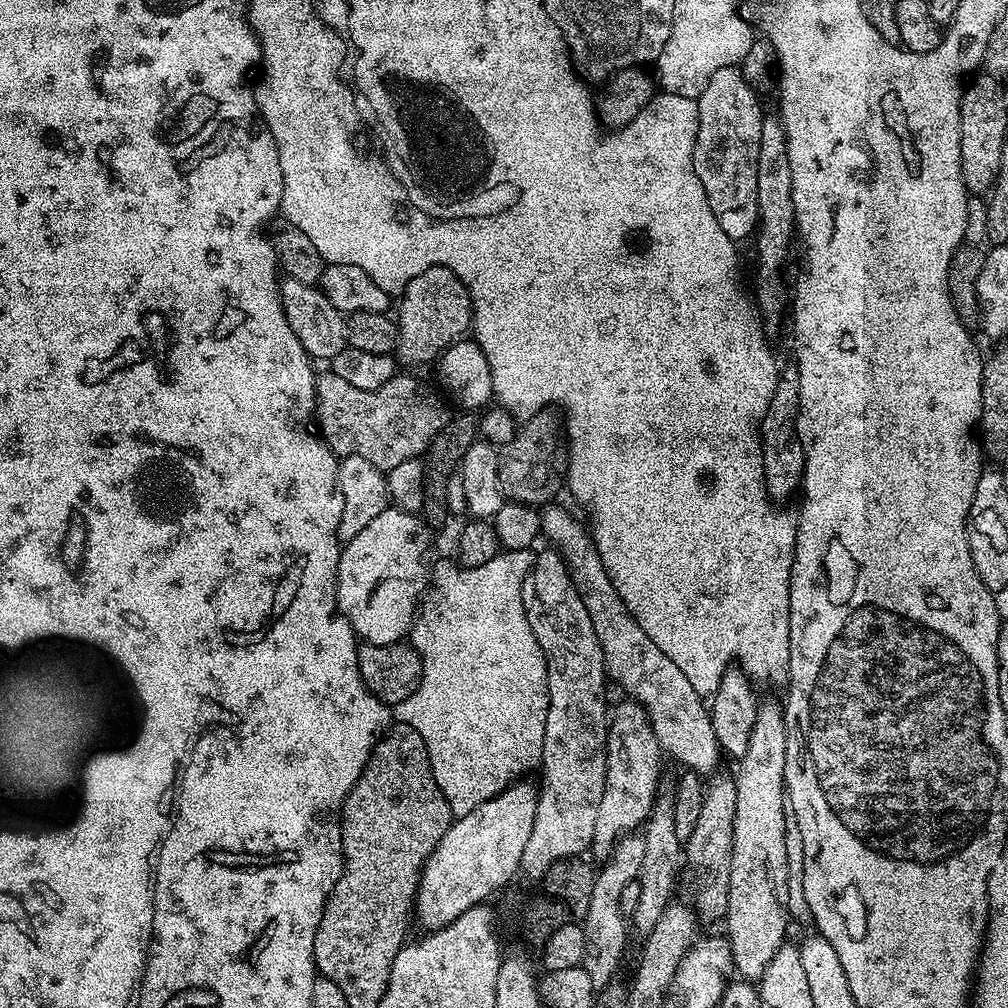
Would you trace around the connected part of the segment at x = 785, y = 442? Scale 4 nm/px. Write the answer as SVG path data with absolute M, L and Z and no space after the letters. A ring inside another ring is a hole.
M795 363L779 369L774 386L774 394L770 394L770 406L766 406L766 414L760 420L760 445L762 446L762 466L764 467L764 485L773 501L781 502L787 496L797 495L804 479L804 451L798 438L796 419L800 413L800 375Z

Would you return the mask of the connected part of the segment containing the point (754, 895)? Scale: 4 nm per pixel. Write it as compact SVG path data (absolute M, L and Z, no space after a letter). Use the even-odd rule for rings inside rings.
M761 703L756 709L754 718L754 730L750 733L750 746L746 746L746 754L739 757L738 764L740 769L734 772L736 781L736 809L734 810L734 834L732 835L732 857L730 858L730 886L728 887L728 914L726 925L728 924L728 933L726 939L730 950L732 951L732 967L743 979L749 982L759 981L760 975L766 970L770 958L774 958L776 951L780 949L781 944L785 943L790 925L788 915L788 863L786 862L786 818L789 813L786 811L786 789L784 786L784 767L786 766L786 738L788 737L788 727L784 725L784 709L779 703L764 704Z

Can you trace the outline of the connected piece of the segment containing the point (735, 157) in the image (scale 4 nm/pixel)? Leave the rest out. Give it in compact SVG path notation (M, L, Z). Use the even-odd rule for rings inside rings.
M739 67L718 70L710 79L706 90L696 101L698 106L698 138L694 142L694 162L696 173L706 190L706 198L710 202L710 210L714 218L718 218L718 226L722 226L722 234L726 234L733 242L741 242L753 235L758 227L758 150L762 138L762 122L765 113L760 112L757 93L744 80Z

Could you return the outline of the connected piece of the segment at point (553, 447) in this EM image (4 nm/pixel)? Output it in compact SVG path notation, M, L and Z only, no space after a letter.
M543 408L538 414L519 425L514 439L499 445L498 486L505 501L514 504L544 506L555 501L560 488L565 487L568 475L568 446L566 424L559 411Z

